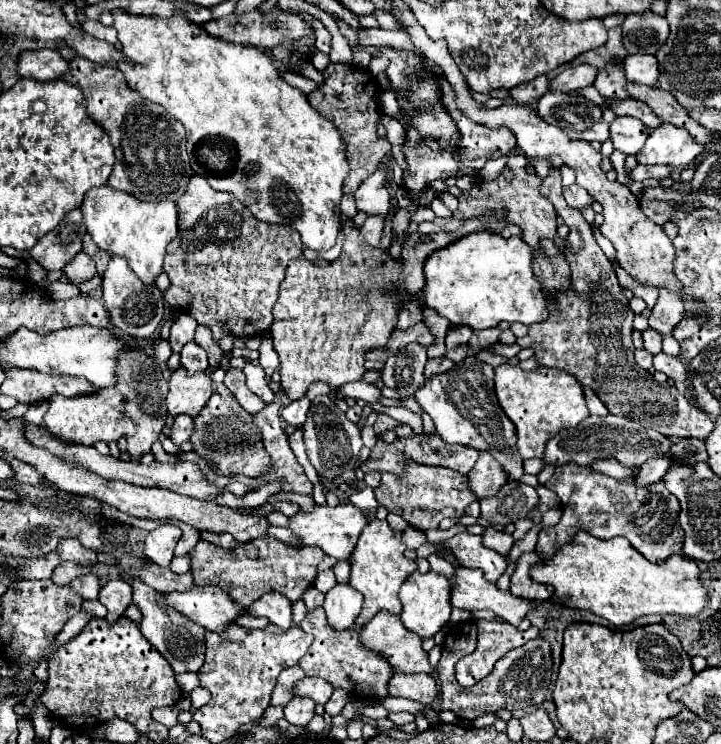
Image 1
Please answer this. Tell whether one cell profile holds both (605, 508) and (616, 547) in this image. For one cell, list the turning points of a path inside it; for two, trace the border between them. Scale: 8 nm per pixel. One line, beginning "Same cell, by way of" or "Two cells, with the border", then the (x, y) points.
Two cells, with the border (593, 536), (598, 538), (598, 541), (609, 541), (611, 538), (623, 537), (636, 550)

